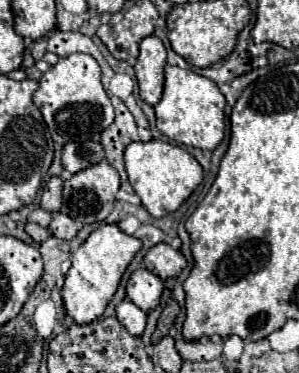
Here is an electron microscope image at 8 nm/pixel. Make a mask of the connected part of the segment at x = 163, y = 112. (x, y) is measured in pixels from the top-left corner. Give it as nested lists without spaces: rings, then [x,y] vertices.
[[[165,65],[165,87],[161,101],[155,105],[157,129],[183,147],[215,149],[225,135],[225,97],[219,87],[191,69]]]

